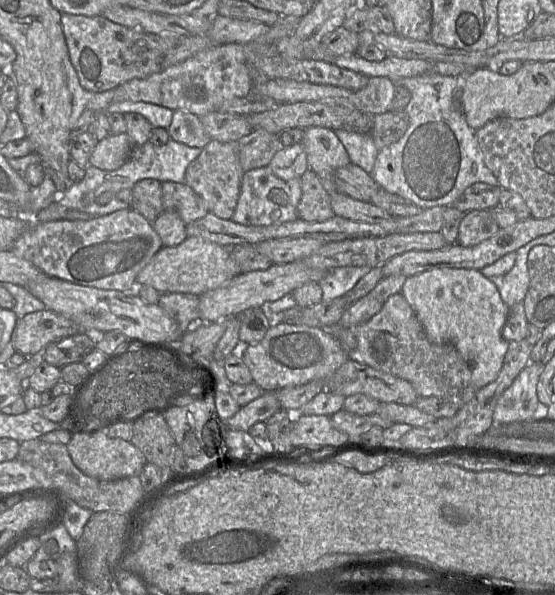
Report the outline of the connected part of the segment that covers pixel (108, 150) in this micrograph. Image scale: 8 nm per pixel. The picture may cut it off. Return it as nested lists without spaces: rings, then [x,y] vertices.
[[[125,133],[113,134],[98,140],[89,157],[89,164],[101,170],[120,168],[130,157],[136,143]]]

